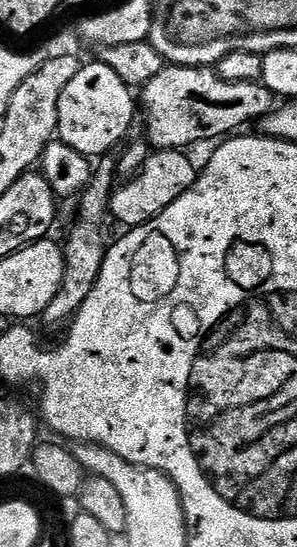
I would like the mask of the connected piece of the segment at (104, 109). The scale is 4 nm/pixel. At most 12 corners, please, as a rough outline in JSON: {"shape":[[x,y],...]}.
{"shape":[[86,63],[57,103],[57,136],[101,158],[126,139],[135,96]]}

